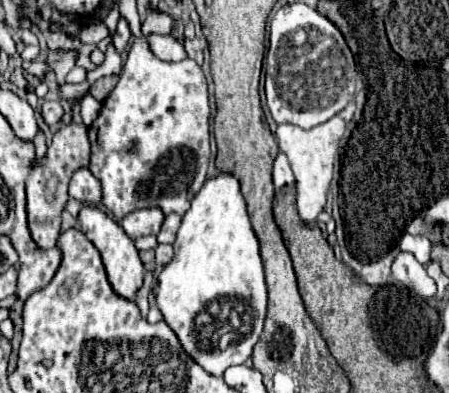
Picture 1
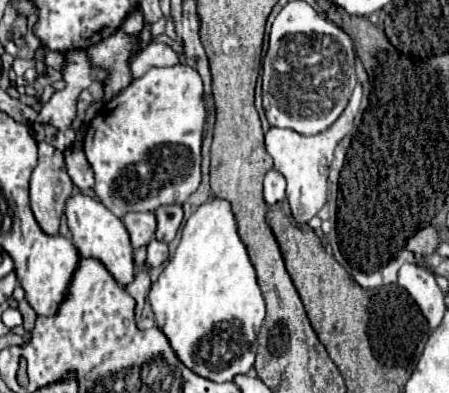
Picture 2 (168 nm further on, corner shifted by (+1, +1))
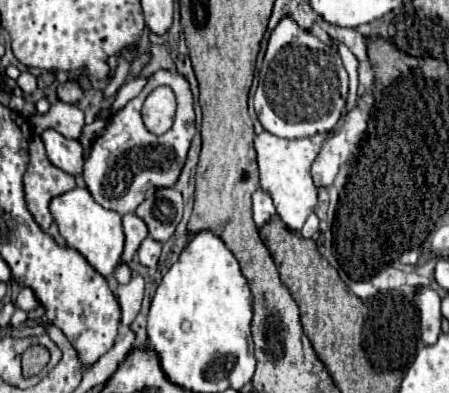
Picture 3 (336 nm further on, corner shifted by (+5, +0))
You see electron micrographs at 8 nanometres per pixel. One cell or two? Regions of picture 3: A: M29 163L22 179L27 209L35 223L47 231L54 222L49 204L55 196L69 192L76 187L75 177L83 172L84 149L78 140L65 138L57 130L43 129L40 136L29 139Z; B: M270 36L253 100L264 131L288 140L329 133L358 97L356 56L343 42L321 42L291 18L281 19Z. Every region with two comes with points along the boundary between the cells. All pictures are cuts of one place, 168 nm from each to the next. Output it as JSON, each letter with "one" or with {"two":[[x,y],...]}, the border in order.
{"A":{"two":[[40,136],[46,157],[54,165],[75,176]]},"B":{"two":[[335,42],[338,56],[342,61],[348,79],[346,109]]}}

